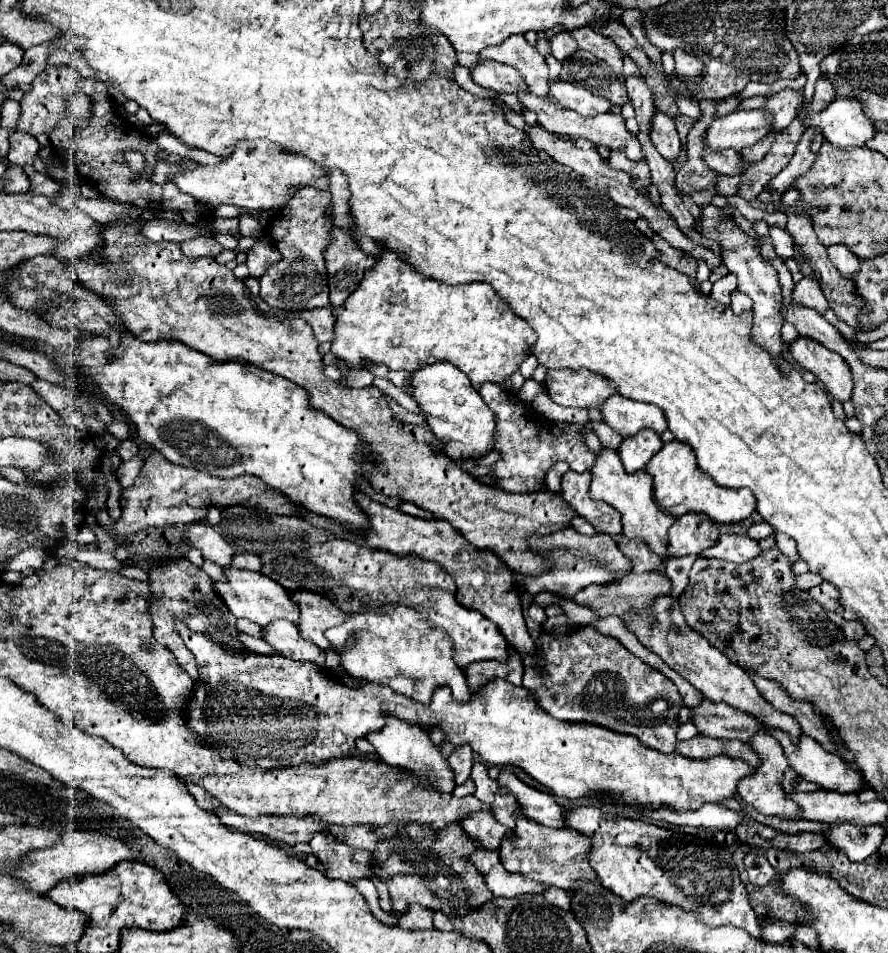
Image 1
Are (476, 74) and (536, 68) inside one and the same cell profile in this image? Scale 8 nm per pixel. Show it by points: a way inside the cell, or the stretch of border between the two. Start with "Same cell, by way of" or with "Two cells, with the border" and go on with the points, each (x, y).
Two cells, with the border (481, 59), (494, 60), (495, 62), (515, 68), (526, 82), (527, 88)

